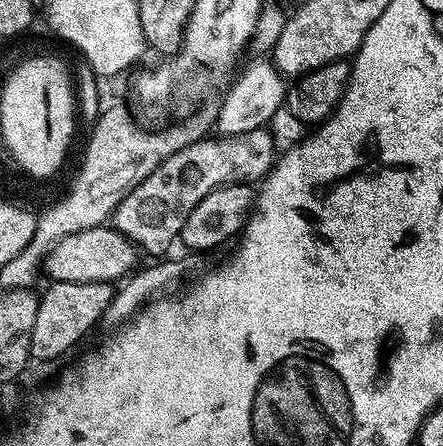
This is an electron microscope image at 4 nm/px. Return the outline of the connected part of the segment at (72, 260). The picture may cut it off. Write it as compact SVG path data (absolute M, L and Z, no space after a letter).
M110 224L89 227L85 231L70 233L50 249L43 259L42 272L48 273L51 281L65 283L101 283L110 281L119 283L128 275L136 272L140 264L140 250L125 235L121 235Z

